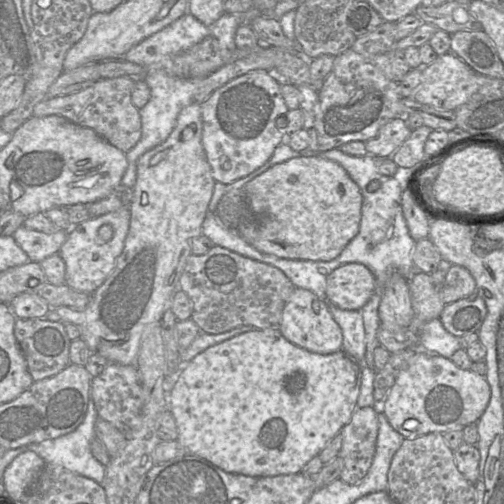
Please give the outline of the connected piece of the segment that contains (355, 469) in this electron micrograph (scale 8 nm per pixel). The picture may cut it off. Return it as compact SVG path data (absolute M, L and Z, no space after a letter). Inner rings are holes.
M376 405L356 408L340 433L343 440L337 455L343 460L340 480L348 485L355 485L368 473L376 452L378 436Z

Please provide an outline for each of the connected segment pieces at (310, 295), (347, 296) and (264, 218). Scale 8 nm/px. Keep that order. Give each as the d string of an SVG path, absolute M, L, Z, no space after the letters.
M303 288L293 290L283 309L279 331L289 342L309 352L328 355L342 351L342 331L328 306L313 292Z
M346 263L326 278L328 300L343 310L361 310L374 291L375 277L361 263Z
M302 156L292 158L285 162L276 164L269 168L264 173L255 177L242 188L244 198L251 211L251 217L246 223L240 222L239 234L249 244L251 244L258 251L275 255L280 258L293 259L293 260L311 260L311 261L331 261L335 259L346 247L346 245L358 234L360 220L361 220L361 207L363 197L358 185L351 179L347 171L335 161L331 161L318 156Z

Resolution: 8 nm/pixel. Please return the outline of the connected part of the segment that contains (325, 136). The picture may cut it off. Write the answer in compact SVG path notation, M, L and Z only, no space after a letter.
M423 23L410 35L395 42L393 49L387 53L363 56L350 48L336 56L333 68L318 92L319 105L314 125L308 130L308 150L326 152L352 141L366 142L374 138L387 122L403 117L398 82L391 81L385 76L385 66L393 57L402 56L406 48L420 47L428 43L437 30L436 26Z

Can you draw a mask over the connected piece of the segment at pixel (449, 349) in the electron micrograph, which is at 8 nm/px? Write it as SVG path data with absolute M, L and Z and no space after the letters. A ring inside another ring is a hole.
M433 319L422 326L419 345L429 352L451 358L454 352L461 349L459 338L446 330L440 319Z

